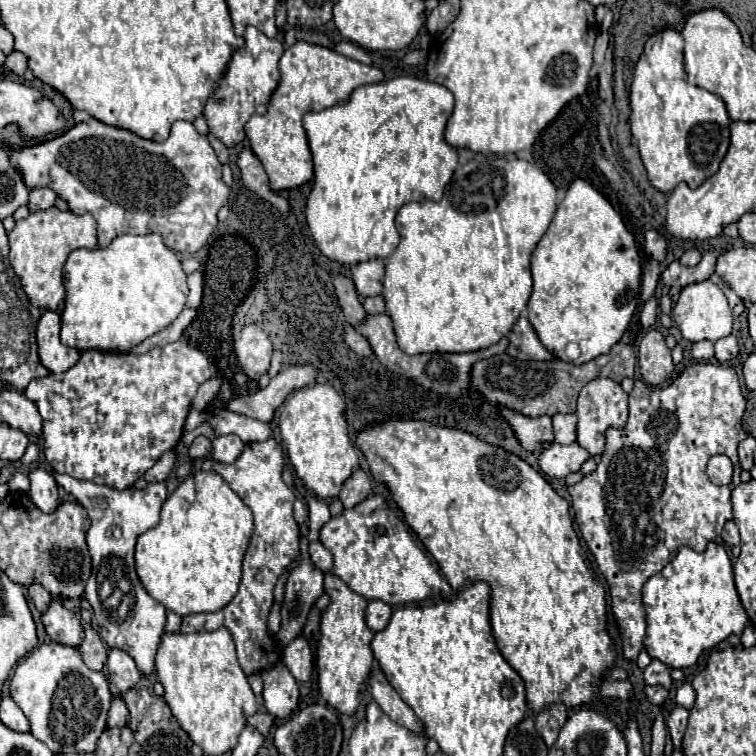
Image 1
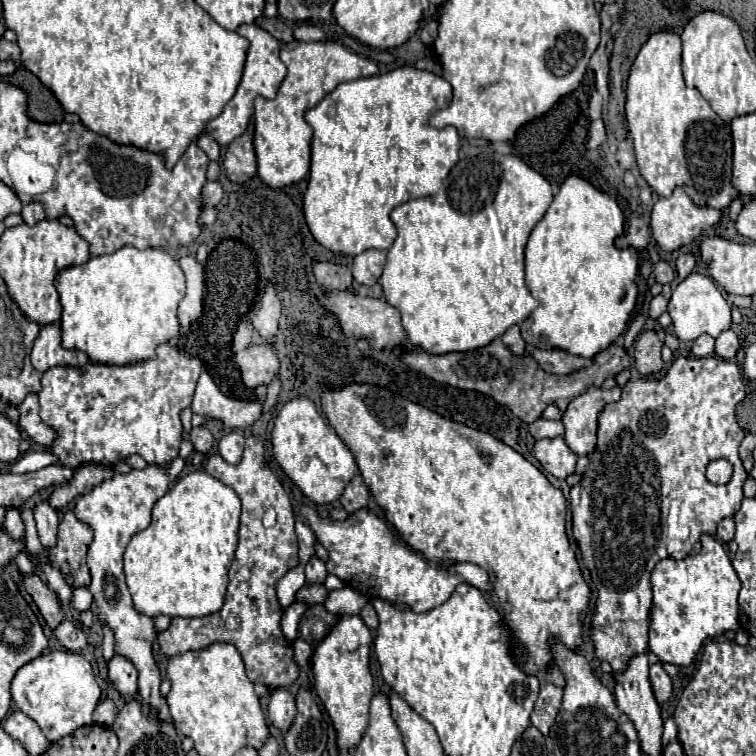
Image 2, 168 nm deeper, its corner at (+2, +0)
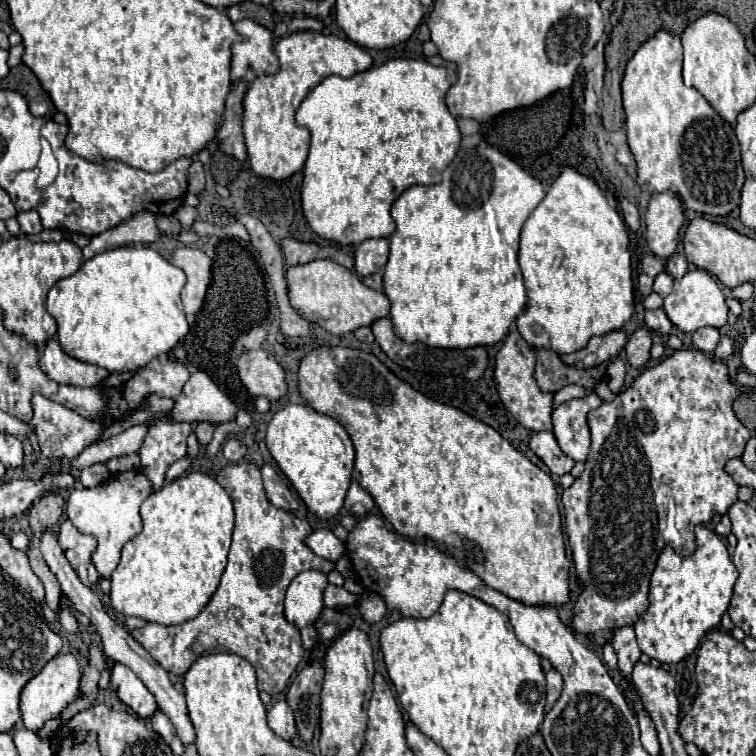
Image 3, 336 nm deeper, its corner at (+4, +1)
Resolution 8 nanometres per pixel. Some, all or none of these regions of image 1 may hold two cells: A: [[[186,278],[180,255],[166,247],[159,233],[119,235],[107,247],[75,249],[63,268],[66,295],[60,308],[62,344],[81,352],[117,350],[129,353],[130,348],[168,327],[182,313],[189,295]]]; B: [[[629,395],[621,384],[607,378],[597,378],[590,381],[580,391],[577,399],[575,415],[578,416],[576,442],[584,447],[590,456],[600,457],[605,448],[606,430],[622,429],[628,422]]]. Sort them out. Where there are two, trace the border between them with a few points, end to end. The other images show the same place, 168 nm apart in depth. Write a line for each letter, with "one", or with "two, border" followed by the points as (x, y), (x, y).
A: one
B: one

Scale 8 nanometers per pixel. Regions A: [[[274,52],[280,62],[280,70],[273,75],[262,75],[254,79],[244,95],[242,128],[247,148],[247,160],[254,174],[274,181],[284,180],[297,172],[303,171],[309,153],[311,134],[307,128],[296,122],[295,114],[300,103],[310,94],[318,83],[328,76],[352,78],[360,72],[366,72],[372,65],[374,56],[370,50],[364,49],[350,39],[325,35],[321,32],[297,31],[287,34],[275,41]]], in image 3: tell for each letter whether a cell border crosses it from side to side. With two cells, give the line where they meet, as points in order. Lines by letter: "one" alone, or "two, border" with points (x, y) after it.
A: one

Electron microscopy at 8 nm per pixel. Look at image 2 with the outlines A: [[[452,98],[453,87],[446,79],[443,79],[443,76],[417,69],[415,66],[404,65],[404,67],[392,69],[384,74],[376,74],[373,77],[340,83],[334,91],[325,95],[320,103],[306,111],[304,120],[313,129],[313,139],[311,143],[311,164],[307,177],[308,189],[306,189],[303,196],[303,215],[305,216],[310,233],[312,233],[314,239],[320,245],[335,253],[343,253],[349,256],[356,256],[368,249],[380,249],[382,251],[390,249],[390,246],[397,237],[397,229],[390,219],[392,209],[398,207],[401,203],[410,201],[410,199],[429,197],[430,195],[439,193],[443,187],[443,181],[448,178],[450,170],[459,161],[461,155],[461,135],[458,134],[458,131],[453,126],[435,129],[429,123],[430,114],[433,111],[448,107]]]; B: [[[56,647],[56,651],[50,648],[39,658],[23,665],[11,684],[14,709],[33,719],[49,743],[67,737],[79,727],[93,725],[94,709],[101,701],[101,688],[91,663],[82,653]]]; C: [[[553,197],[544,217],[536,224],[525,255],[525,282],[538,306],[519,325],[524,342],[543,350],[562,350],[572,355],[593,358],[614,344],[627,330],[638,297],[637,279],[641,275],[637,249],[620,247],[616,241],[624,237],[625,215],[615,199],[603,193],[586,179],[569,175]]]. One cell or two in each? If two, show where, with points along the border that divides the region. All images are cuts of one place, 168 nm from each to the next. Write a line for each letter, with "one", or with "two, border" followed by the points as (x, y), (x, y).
A: one
B: one
C: one

